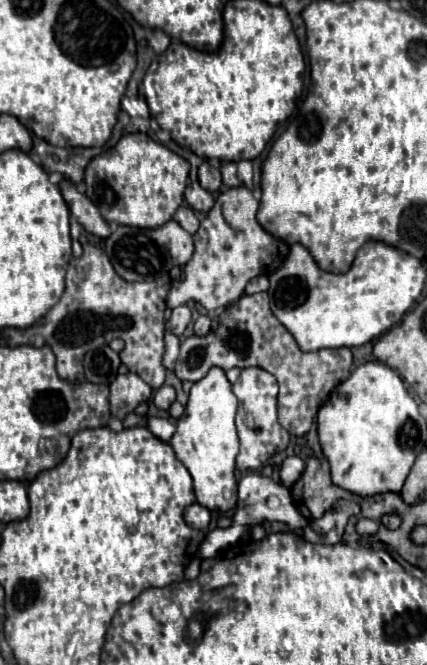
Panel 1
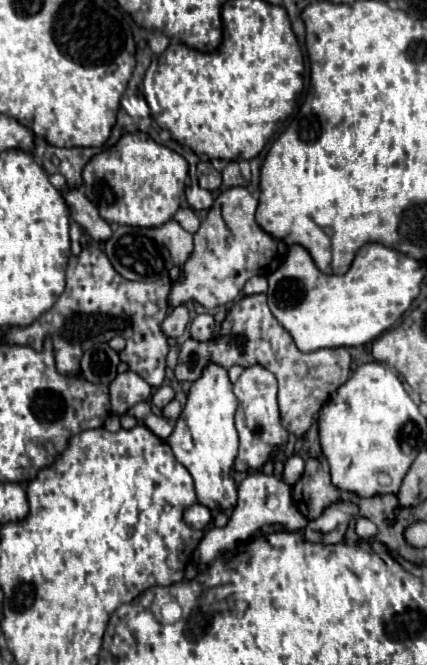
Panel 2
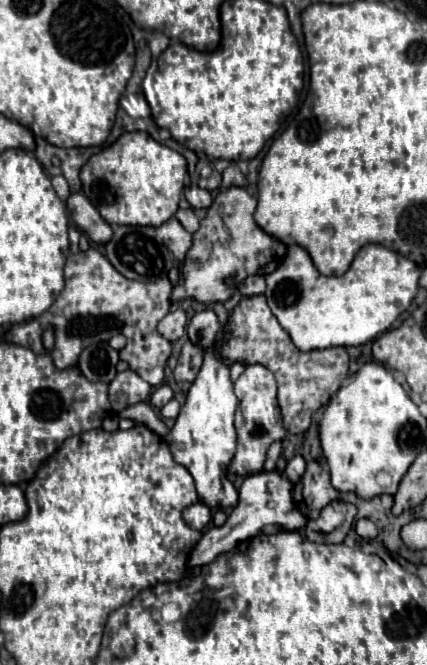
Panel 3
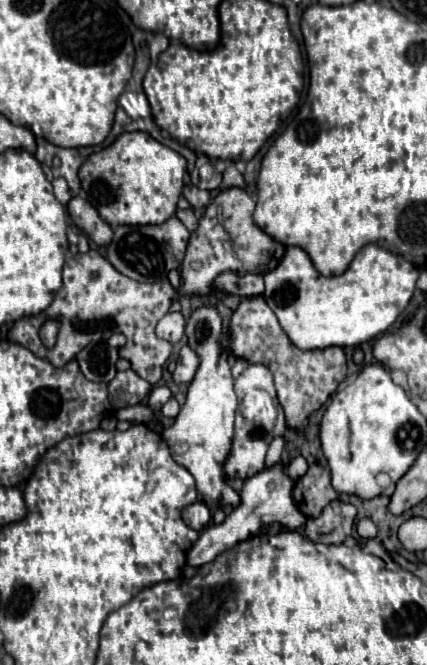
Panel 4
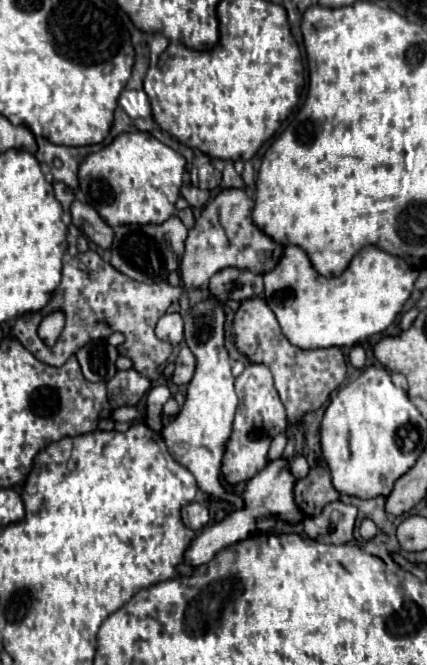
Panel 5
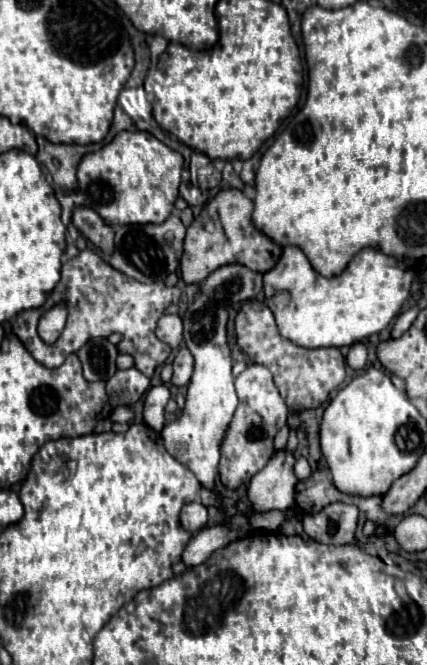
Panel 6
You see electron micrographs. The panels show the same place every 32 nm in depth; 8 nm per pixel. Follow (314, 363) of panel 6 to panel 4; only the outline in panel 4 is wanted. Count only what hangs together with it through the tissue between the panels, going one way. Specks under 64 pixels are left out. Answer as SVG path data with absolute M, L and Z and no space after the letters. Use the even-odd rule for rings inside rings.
M262 296L244 298L232 316L232 352L254 364L264 364L274 372L280 404L286 412L286 424L290 428L304 428L312 412L316 412L332 392L346 378L346 354L342 348L324 350L300 350L296 348L284 330L280 328L276 314L268 308Z

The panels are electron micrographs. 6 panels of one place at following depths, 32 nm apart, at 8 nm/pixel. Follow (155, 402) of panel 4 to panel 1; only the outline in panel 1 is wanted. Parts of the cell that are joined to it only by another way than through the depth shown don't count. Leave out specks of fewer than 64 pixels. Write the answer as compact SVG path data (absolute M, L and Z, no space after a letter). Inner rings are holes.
M160 386L154 392L154 398L152 398L152 402L156 404L156 408L160 408L160 410L166 410L174 400L176 400L176 392L174 392L172 386Z

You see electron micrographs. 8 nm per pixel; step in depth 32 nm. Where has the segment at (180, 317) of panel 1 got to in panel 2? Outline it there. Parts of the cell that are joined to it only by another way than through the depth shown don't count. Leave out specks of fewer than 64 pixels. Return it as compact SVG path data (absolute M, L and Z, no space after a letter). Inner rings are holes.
M178 306L164 318L164 322L160 324L160 330L166 338L180 338L184 334L188 322L190 322L188 310L184 306Z

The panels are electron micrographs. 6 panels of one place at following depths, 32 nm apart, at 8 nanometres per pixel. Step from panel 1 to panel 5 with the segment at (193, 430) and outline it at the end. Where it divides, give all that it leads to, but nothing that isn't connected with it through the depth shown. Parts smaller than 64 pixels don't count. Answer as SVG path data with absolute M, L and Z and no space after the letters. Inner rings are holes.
M224 268L208 280L204 286L206 298L198 304L190 306L188 316L184 318L184 338L192 354L196 356L196 370L188 384L186 402L178 416L162 428L162 438L168 446L168 452L176 462L186 466L198 480L202 492L210 494L214 500L230 500L236 508L244 506L244 500L232 496L228 488L220 480L220 464L224 456L224 444L228 442L234 412L238 406L238 398L234 392L234 376L230 372L230 356L224 346L224 320L226 314L222 312L224 300L246 300L254 298L264 290L262 276L242 270L242 268Z

